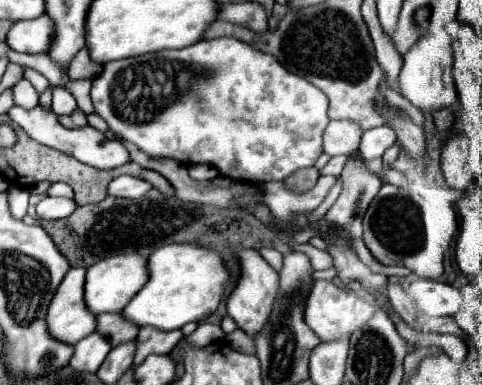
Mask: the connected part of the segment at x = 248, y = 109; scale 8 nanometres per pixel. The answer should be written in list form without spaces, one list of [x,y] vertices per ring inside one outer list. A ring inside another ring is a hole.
[[[209,39],[209,41],[199,41],[195,45],[189,45],[185,49],[165,49],[165,51],[157,51],[157,53],[149,53],[149,55],[139,55],[139,57],[131,57],[131,59],[121,59],[121,61],[113,61],[113,63],[105,63],[103,71],[97,79],[93,79],[93,87],[91,87],[91,101],[95,105],[97,115],[101,115],[109,129],[117,135],[121,135],[121,139],[127,139],[131,143],[135,143],[141,151],[145,151],[147,155],[153,157],[167,157],[167,159],[177,159],[185,165],[193,165],[193,163],[207,163],[213,165],[221,175],[231,177],[231,179],[239,179],[239,181],[249,181],[249,183],[267,183],[267,181],[283,181],[291,171],[303,169],[303,167],[313,167],[315,161],[319,159],[319,155],[323,153],[321,149],[321,135],[323,129],[329,123],[327,117],[327,97],[325,93],[321,93],[317,87],[313,87],[307,79],[301,79],[299,75],[289,73],[285,67],[281,67],[281,63],[277,63],[277,59],[273,59],[273,55],[265,55],[253,47],[249,47],[247,43],[241,43],[237,39]],[[181,63],[185,63],[191,71],[195,71],[193,79],[189,81],[189,87],[181,93],[181,81],[177,83],[177,73],[181,73]]]

